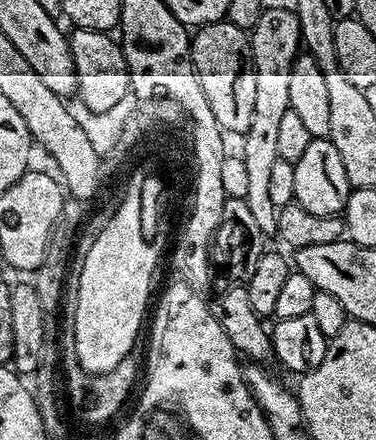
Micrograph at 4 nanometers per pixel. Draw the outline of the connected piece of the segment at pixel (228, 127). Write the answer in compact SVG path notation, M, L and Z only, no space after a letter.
M226 22L205 24L191 36L191 60L203 87L205 98L224 133L242 134L249 130L253 102L257 99L255 66L251 63L251 42L242 28Z

